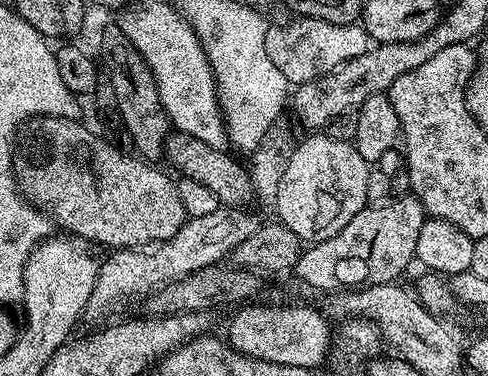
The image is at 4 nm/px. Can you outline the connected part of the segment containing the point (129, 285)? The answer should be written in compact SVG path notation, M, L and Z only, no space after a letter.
M220 207L210 215L185 220L173 237L155 244L151 249L113 250L109 254L111 256L99 264L97 279L84 312L85 318L96 321L108 317L124 308L129 301L141 300L167 283L206 270L220 260L223 262L236 245L256 232L258 221L248 214L242 209Z

